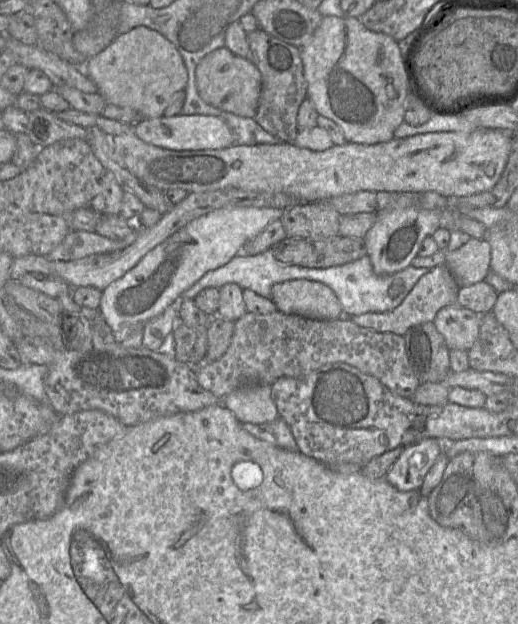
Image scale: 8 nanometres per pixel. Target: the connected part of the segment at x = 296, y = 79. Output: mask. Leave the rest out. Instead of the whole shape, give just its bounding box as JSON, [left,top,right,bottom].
[247,29,307,143]

